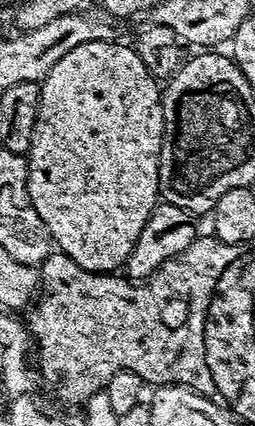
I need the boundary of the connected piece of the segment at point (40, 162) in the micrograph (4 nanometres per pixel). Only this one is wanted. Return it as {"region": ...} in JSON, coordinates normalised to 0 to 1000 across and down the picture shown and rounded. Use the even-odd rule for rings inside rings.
{"region":[[[388,94],[337,99],[322,108],[290,108],[259,136],[243,136],[196,174],[157,197],[157,256],[141,279],[141,303],[125,317],[125,345],[110,350],[110,453],[125,467],[133,493],[149,493],[149,512],[204,552],[208,575],[231,589],[255,592],[306,624],[345,638],[380,643],[439,643],[482,631],[502,617],[502,601],[541,568],[541,549],[573,531],[588,502],[608,493],[627,458],[627,345],[643,331],[643,249],[635,242],[635,207],[608,178],[573,164],[557,136],[541,136],[529,110],[502,113],[475,99]]]}

